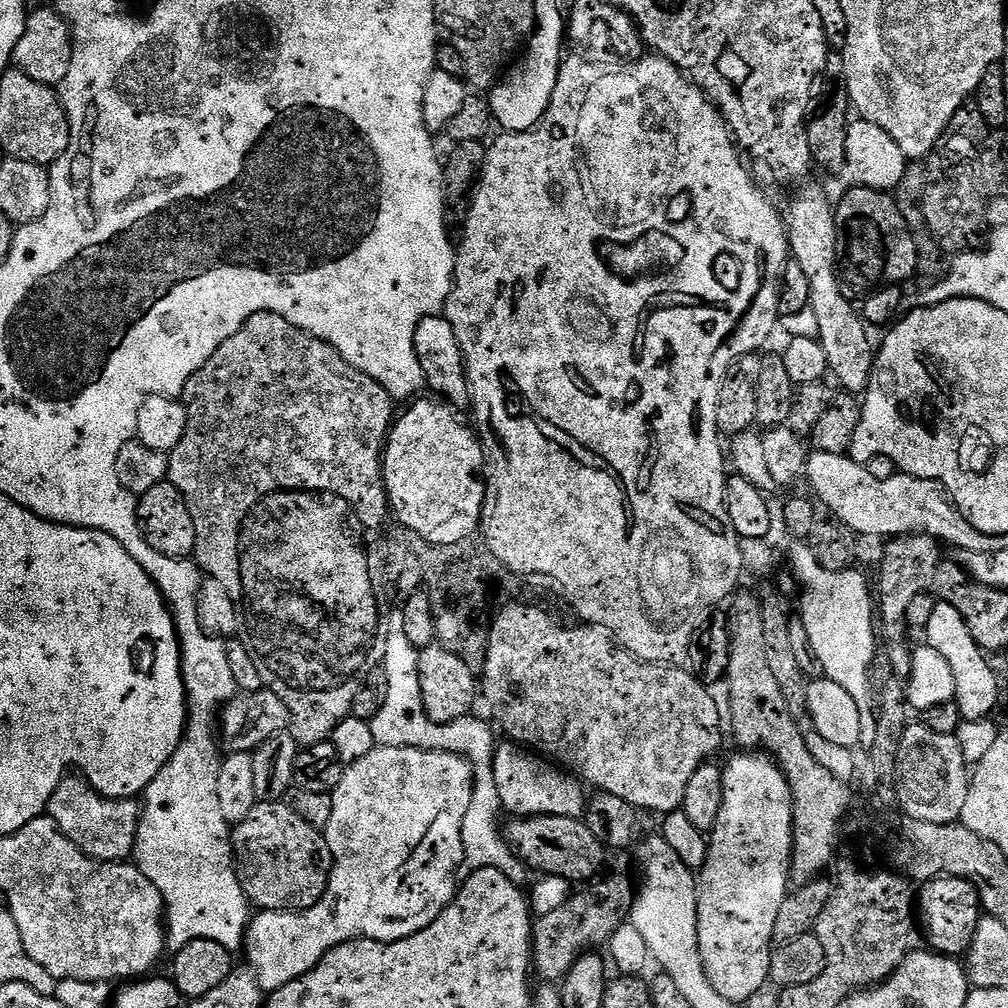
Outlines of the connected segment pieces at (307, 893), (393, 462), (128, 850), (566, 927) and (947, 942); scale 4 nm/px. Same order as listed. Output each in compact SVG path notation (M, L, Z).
M257 802L245 820L231 829L230 835L240 885L257 909L265 912L298 912L314 907L323 898L332 873L332 855L328 844L324 841L323 831L310 826L310 822L302 822L302 818L298 818L287 803Z
M435 399L419 400L413 401L408 406L410 408L401 417L399 415L389 429L382 457L389 507L393 517L396 516L409 533L430 534L428 538L434 542L458 540L472 529L479 512L481 490L472 474L480 462L480 452L477 452L474 440L456 424L454 410L449 405Z
M76 774L65 775L64 781L54 790L46 812L78 850L93 860L124 862L132 856L140 825L141 805L135 799L112 800L88 787L88 781Z
M608 876L597 879L589 883L585 892L577 891L566 902L566 906L561 906L552 913L539 917L532 926L532 966L535 975L544 982L560 982L570 974L570 970L575 966L581 956L591 953L599 944L607 945L612 935L621 924L625 923L632 915L632 906L636 902L638 895L637 885L632 884L628 876Z
M937 876L918 892L918 928L928 939L927 947L942 956L960 958L967 953L982 915L978 890L970 882L953 876Z

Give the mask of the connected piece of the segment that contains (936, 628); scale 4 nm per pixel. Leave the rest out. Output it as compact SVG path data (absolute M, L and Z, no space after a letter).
M938 602L934 606L930 626L926 626L923 635L928 639L926 640L927 647L938 650L938 654L942 654L942 658L946 658L950 670L954 670L954 690L956 691L954 702L960 711L961 721L989 719L993 715L992 711L995 710L996 703L1000 700L1000 680L996 677L995 670L988 665L989 657L980 649L978 642L974 642L974 638L970 634L970 626L966 626L966 618L962 614L958 614L958 610L954 610L954 606Z

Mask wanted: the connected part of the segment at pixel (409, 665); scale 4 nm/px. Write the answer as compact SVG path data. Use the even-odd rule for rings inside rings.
M393 630L389 638L386 639L386 654L382 665L384 680L388 683L388 692L383 693L384 704L376 709L375 716L371 717L370 725L373 730L373 738L377 745L386 748L425 748L431 752L449 752L455 756L462 756L472 766L472 797L470 798L470 810L466 810L466 818L462 822L462 846L464 847L464 860L460 865L457 879L466 881L475 874L480 868L496 868L510 882L523 885L524 879L530 875L529 869L523 860L516 859L513 851L508 846L507 839L502 835L502 809L500 799L498 798L498 786L494 786L494 774L492 773L492 755L496 752L498 737L492 733L493 725L487 724L484 720L479 720L476 714L469 714L458 718L449 724L435 724L426 714L424 703L422 702L422 690L418 682L418 658L420 657L418 649L410 638L406 638L403 630Z

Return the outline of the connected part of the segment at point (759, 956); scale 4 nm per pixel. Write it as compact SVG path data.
M744 750L739 753L727 765L723 765L724 793L722 794L722 806L718 813L717 824L710 833L708 845L708 857L703 868L698 872L698 946L702 954L702 962L714 990L722 994L730 1002L737 1006L743 1005L743 1000L756 996L764 988L764 983L769 983L771 974L771 960L774 951L774 922L778 922L778 910L782 910L782 902L790 891L790 873L792 870L792 858L794 855L794 837L796 836L796 823L794 822L794 810L792 809L792 791L782 774L782 770L776 765L775 760L767 754L757 754L752 750Z

